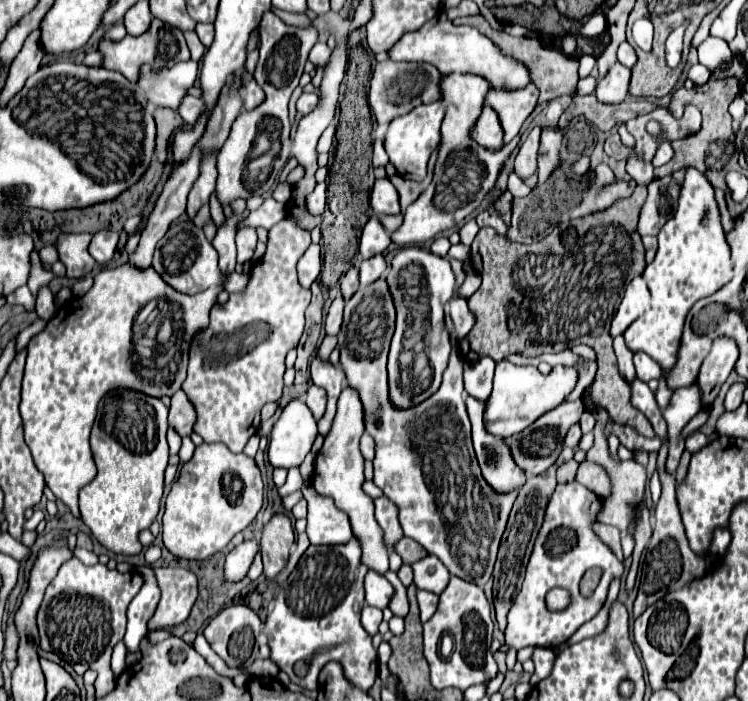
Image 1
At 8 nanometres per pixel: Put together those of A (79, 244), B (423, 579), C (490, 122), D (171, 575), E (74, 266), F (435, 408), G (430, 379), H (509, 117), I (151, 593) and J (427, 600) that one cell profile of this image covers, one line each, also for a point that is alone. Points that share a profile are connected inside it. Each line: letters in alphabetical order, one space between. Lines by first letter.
A E
B
C
D
F
G
H
I
J

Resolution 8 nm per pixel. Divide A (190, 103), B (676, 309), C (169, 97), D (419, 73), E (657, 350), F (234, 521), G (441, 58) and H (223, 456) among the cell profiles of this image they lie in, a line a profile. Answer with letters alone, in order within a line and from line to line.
A
B E
C
D
F H
G

